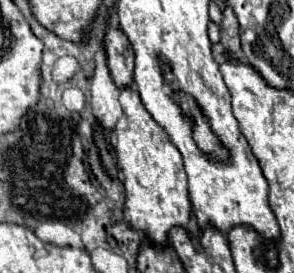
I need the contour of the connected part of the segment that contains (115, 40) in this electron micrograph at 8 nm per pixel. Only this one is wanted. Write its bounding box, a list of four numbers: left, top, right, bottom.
[105,26,133,88]

